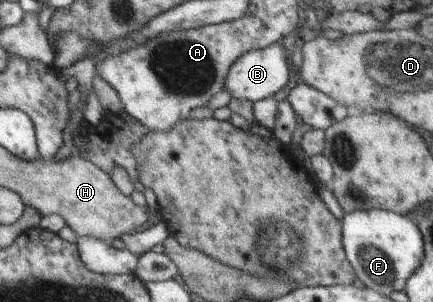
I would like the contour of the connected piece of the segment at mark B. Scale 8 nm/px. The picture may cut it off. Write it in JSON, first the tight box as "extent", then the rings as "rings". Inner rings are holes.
{"extent":[226,42,290,103],"rings":[[[278,42],[266,46],[266,48],[258,48],[258,50],[250,50],[250,52],[242,54],[241,59],[230,70],[226,81],[226,90],[230,92],[232,98],[248,100],[252,103],[275,95],[289,82],[290,71],[287,58],[289,57],[286,54],[284,44]]]}

